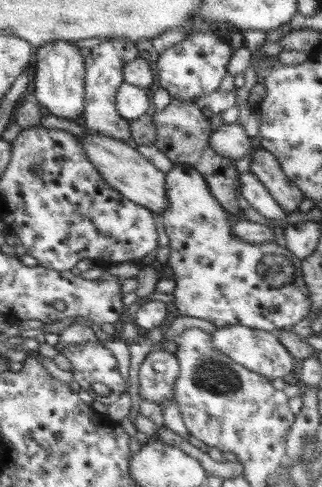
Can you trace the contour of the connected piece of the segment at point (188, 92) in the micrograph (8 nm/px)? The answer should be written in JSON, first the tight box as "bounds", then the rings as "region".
{"bounds":[154,32,236,102],"region":[[[194,32],[188,34],[182,42],[178,42],[172,48],[166,48],[162,54],[158,54],[154,64],[156,74],[156,88],[164,88],[170,96],[176,96],[180,100],[196,102],[198,96],[206,96],[218,90],[220,80],[228,74],[226,64],[232,56],[236,44],[230,44],[226,36],[216,36],[212,32]]]}

